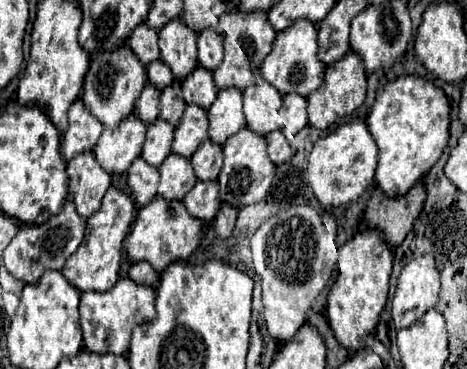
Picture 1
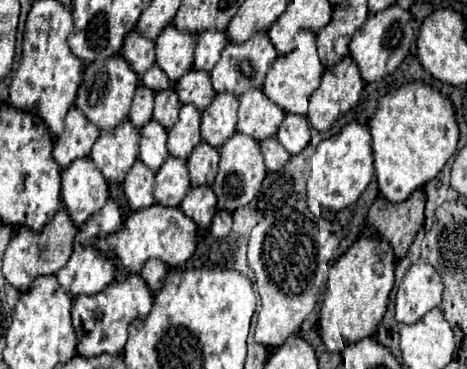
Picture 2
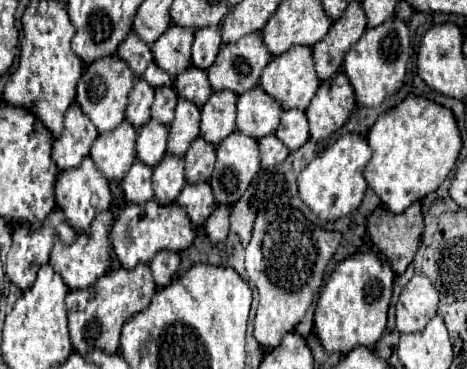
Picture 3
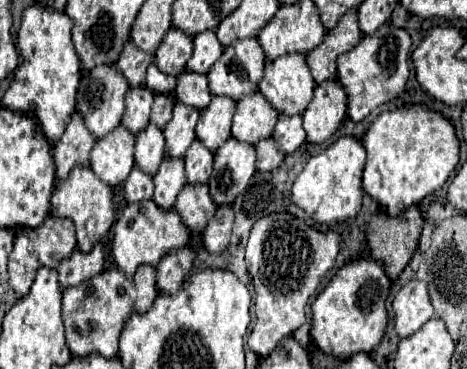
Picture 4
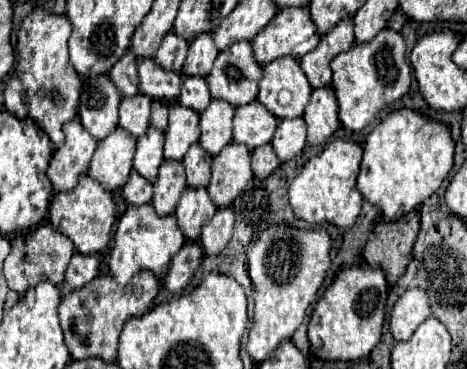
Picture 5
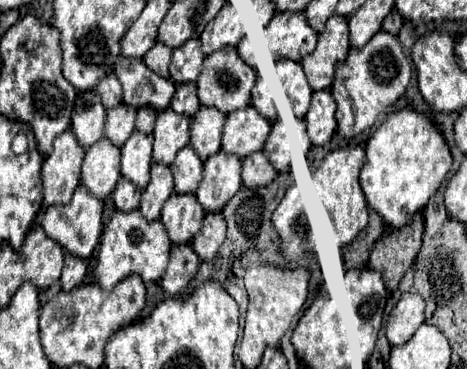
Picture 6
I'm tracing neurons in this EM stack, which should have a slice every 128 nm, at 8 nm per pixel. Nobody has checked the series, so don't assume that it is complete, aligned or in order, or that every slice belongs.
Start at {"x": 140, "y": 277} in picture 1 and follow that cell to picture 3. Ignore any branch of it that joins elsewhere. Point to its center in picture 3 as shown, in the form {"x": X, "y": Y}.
{"x": 165, "y": 265}

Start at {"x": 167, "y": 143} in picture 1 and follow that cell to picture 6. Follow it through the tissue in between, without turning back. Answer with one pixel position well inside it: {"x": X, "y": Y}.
{"x": 137, "y": 153}

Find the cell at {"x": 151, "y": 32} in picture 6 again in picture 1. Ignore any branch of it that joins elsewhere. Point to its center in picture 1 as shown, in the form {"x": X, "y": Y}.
{"x": 169, "y": 1}

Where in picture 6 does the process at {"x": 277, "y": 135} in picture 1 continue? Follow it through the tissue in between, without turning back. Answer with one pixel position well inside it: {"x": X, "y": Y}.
{"x": 258, "y": 172}

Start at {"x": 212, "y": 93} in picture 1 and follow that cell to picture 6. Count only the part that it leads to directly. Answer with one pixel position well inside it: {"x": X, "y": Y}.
{"x": 185, "y": 102}

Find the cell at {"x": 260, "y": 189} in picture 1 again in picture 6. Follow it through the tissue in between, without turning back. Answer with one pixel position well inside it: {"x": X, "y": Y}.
{"x": 223, "y": 172}

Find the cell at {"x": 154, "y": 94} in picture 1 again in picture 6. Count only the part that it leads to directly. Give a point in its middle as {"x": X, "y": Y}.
{"x": 120, "y": 124}

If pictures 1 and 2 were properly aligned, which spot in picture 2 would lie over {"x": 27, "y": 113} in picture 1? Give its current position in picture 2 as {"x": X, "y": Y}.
{"x": 21, "y": 112}

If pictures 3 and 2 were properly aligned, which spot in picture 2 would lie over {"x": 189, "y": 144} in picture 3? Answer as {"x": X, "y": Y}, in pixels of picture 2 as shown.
{"x": 190, "y": 152}

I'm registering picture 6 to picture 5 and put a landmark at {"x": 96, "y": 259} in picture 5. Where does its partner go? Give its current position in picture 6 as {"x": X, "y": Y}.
{"x": 85, "y": 259}

